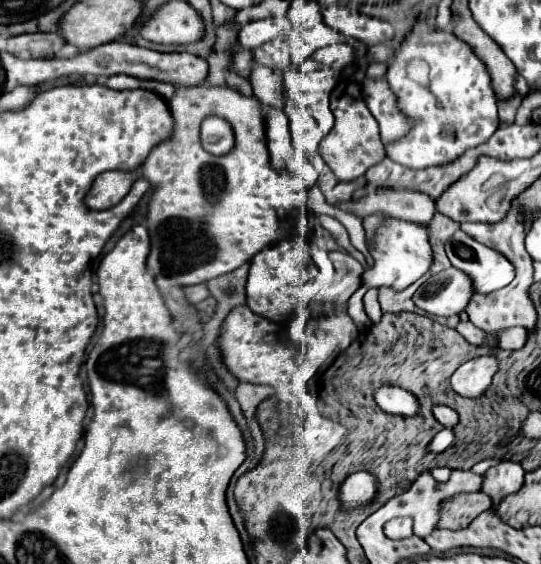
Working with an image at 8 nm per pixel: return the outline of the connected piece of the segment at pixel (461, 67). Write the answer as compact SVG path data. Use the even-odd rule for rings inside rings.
M420 16L414 22L412 30L388 60L386 82L396 96L398 108L410 118L412 126L404 138L384 144L386 156L398 164L408 168L426 168L452 162L466 148L486 142L498 128L498 98L492 88L492 78L486 72L486 64L482 64L468 42L454 38L454 32L438 30L426 16ZM412 58L422 58L428 62L430 78L426 86L406 76L406 64ZM470 126L476 126L478 132L468 134L466 130Z

